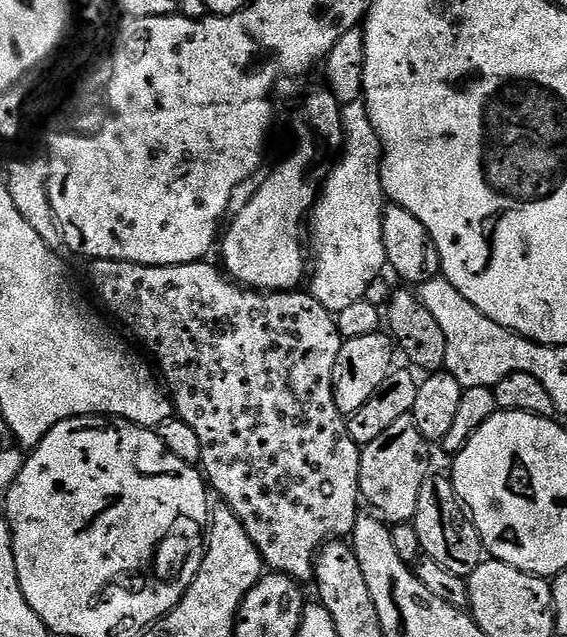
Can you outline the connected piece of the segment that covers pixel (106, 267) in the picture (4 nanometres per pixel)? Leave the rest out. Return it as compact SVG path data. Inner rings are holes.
M125 260L91 261L92 284L100 295L100 300L148 347L147 355L154 361L167 391L170 393L172 407L179 419L194 426L194 434L198 434L198 443L202 445L202 458L199 467L210 485L211 491L221 496L223 503L242 522L246 534L250 534L250 542L264 559L265 565L273 573L288 575L299 582L311 581L316 571L316 553L329 540L351 537L354 522L361 507L360 494L360 449L348 433L348 422L338 410L334 402L332 379L334 366L338 362L340 347L345 339L341 336L333 313L322 306L307 291L291 292L257 292L251 288L238 286L219 267L209 262L194 264L175 264L174 266L146 266Z

